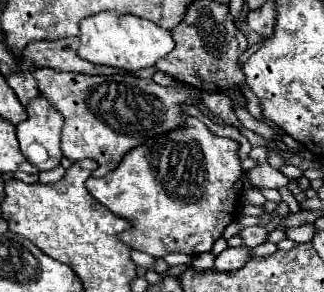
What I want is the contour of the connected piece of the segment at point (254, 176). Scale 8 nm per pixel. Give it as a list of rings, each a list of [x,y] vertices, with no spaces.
[[[254,147],[250,151],[250,159],[256,161],[256,167],[246,173],[252,187],[258,187],[258,189],[280,189],[280,187],[288,185],[290,179],[286,175],[282,175],[278,169],[268,165],[268,149],[266,147]]]

